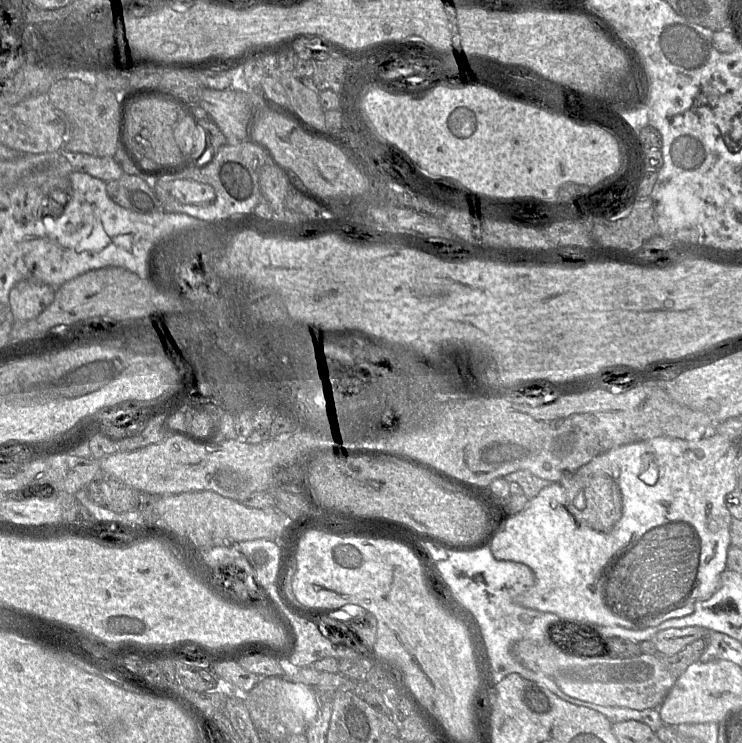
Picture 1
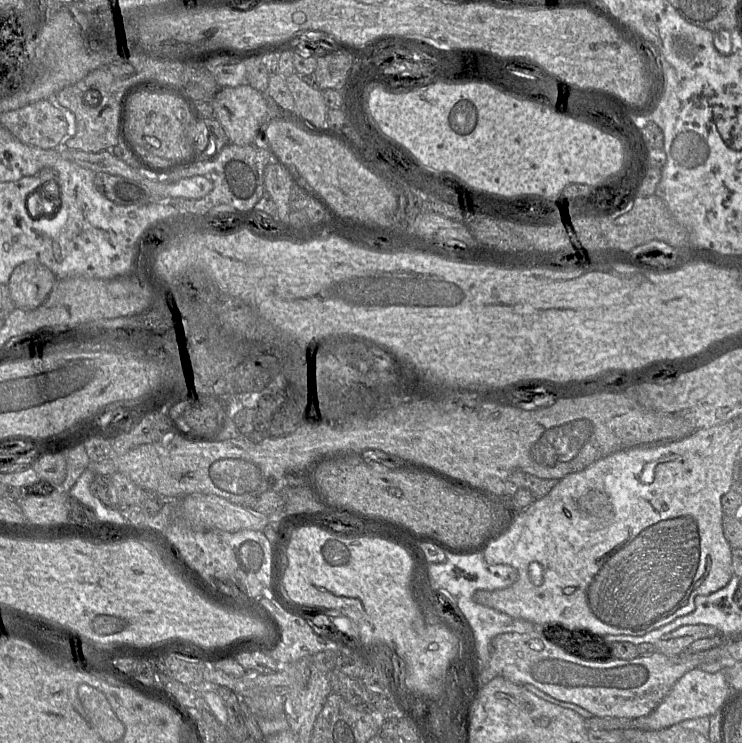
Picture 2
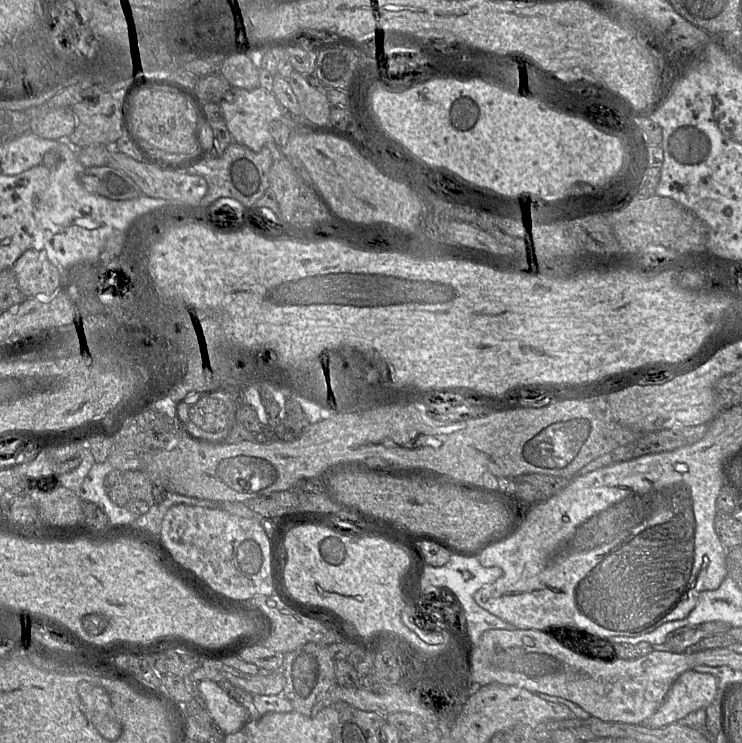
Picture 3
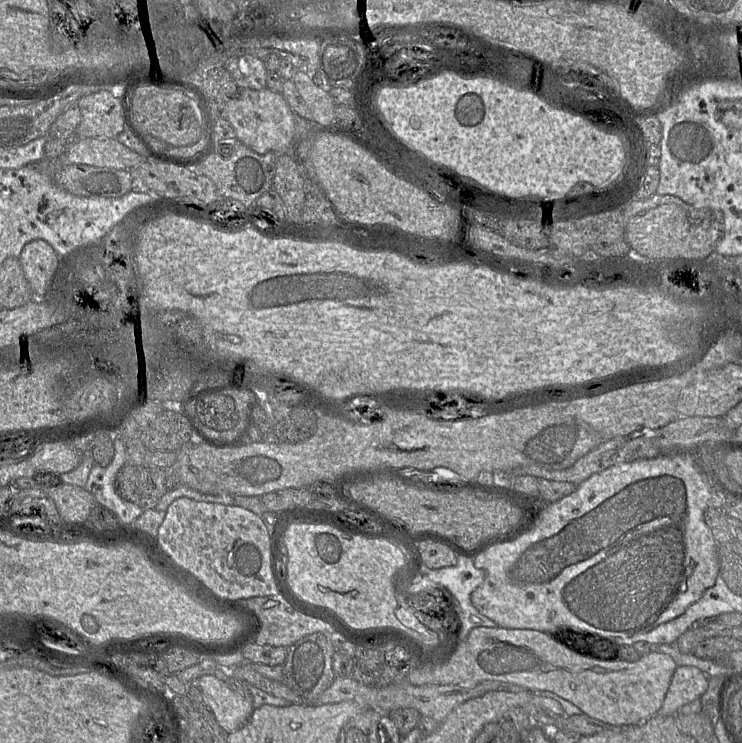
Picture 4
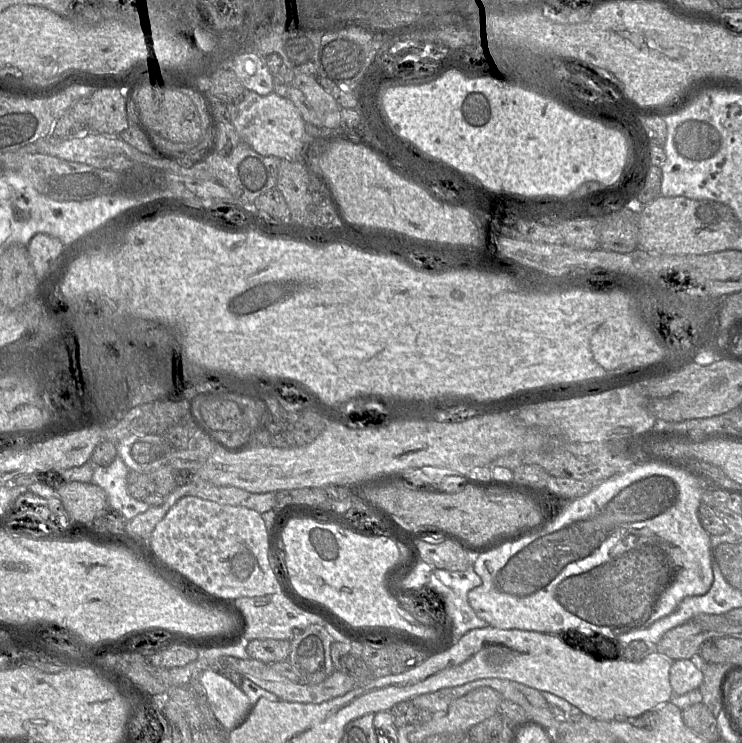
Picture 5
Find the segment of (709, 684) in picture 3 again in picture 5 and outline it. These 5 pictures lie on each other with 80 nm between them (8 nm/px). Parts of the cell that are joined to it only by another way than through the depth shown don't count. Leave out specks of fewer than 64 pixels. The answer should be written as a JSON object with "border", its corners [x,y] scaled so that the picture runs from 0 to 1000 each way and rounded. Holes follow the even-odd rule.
{"border":[[[942,879],[931,887],[910,888],[903,899],[902,918],[907,935],[920,935],[942,927],[947,917],[946,894]]]}

